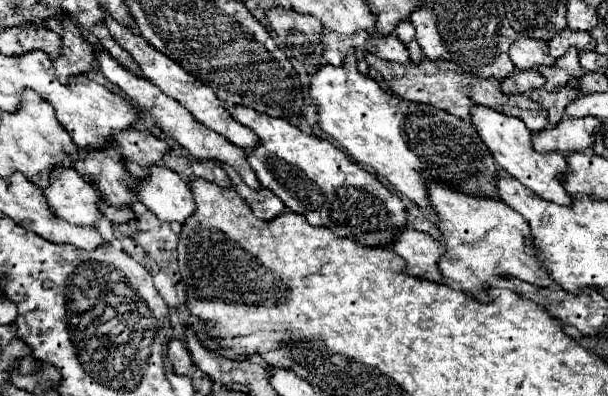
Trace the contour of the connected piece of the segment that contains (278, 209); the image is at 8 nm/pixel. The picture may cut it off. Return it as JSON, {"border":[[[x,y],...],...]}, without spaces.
{"border":[[[237,176],[237,184],[233,188],[251,206],[255,216],[261,220],[269,220],[273,216],[279,216],[285,210],[285,204],[279,202],[279,198],[271,190],[267,190],[267,188],[251,190],[239,176]]]}

